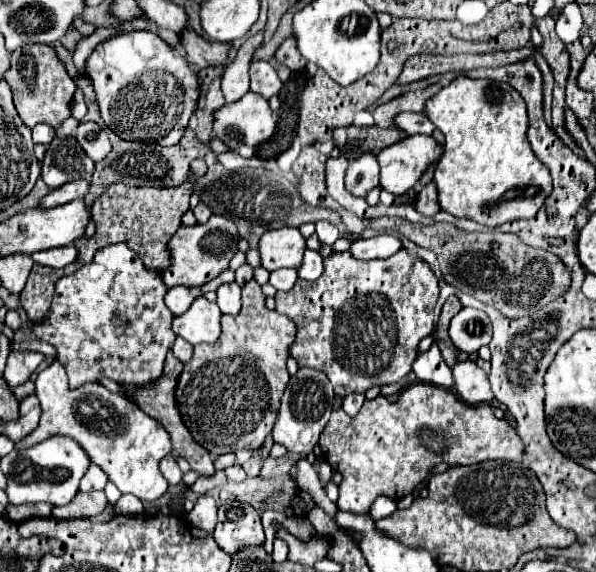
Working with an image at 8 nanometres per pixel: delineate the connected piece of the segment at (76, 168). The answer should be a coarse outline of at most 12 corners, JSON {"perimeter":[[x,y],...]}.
{"perimeter":[[73,136],[47,144],[41,178],[51,190],[91,178],[93,160]]}

